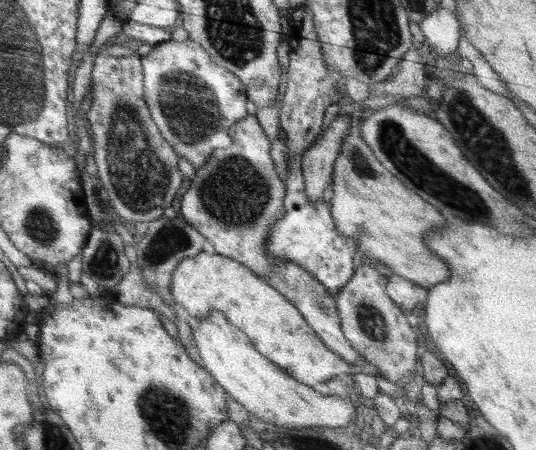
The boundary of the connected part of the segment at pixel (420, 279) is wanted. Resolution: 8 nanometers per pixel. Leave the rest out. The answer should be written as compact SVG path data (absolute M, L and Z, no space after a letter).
M352 123L350 135L342 139L342 147L334 163L332 194L334 195L330 199L329 208L336 231L353 239L357 243L357 251L368 257L372 266L382 263L394 275L408 279L424 289L442 283L442 280L450 277L450 268L446 266L446 262L438 255L432 254L429 247L423 243L423 237L428 232L441 230L448 223L447 216L404 187L376 160L371 148L361 138L359 123Z

